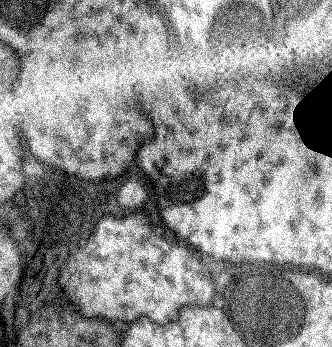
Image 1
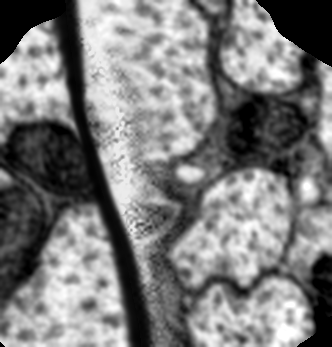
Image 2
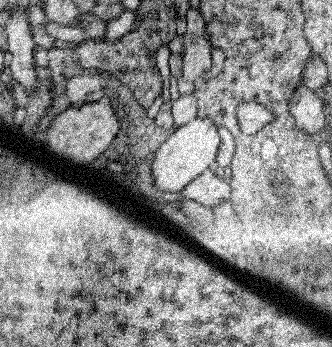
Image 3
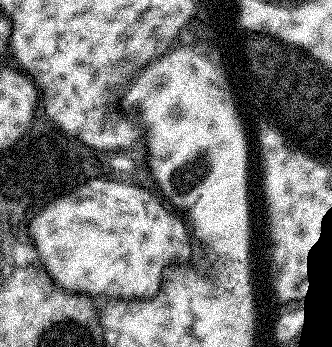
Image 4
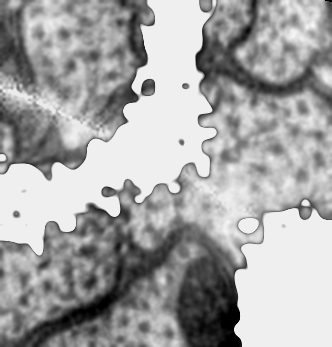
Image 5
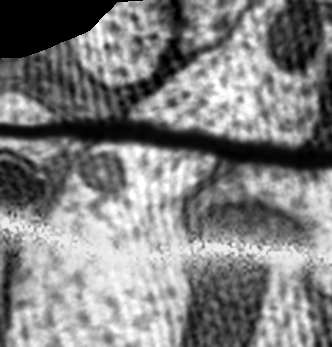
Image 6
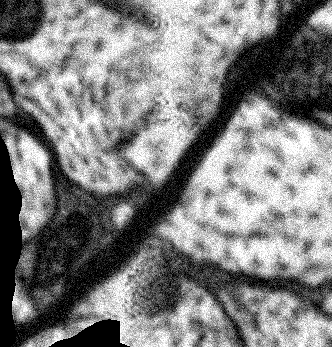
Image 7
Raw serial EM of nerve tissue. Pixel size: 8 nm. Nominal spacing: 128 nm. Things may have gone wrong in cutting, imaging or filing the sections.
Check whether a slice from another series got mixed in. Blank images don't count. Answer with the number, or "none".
3

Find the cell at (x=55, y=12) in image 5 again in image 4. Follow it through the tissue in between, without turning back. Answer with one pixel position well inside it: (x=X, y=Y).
(x=122, y=237)

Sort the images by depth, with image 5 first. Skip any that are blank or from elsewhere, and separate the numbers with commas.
5, 6, 7, 4, 2, 1

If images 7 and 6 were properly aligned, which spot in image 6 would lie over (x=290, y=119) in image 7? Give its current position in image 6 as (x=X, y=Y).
(x=189, y=326)

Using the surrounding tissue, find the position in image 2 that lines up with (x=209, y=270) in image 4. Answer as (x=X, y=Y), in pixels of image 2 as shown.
(x=185, y=301)

